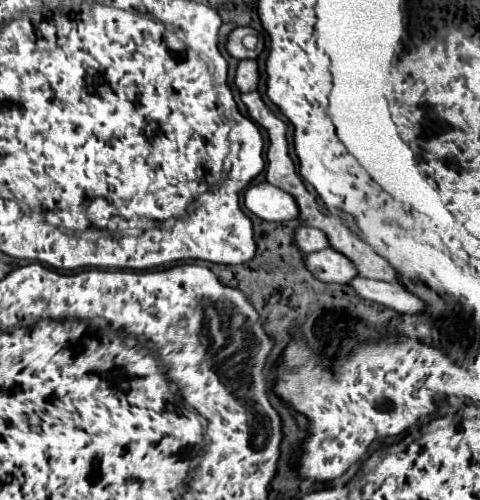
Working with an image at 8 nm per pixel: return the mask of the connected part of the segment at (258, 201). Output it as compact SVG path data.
M257 183L243 191L245 207L265 221L297 219L297 205L293 197L269 183Z

